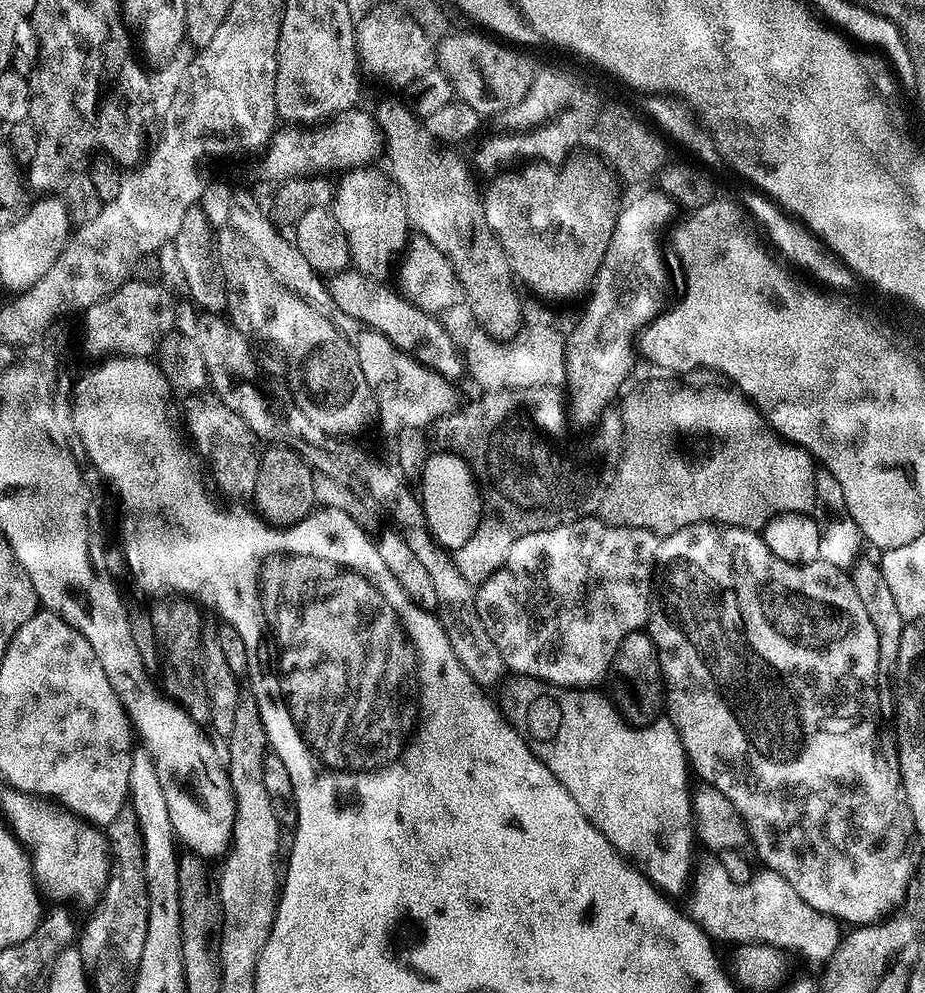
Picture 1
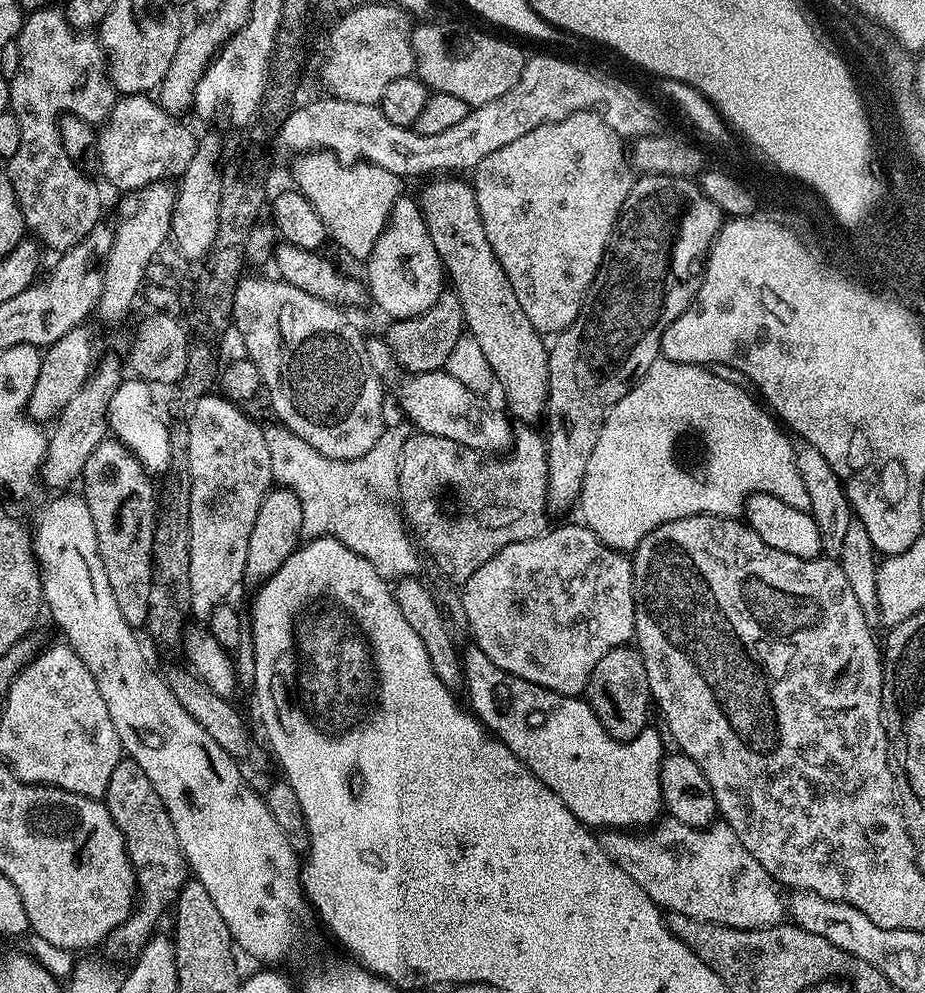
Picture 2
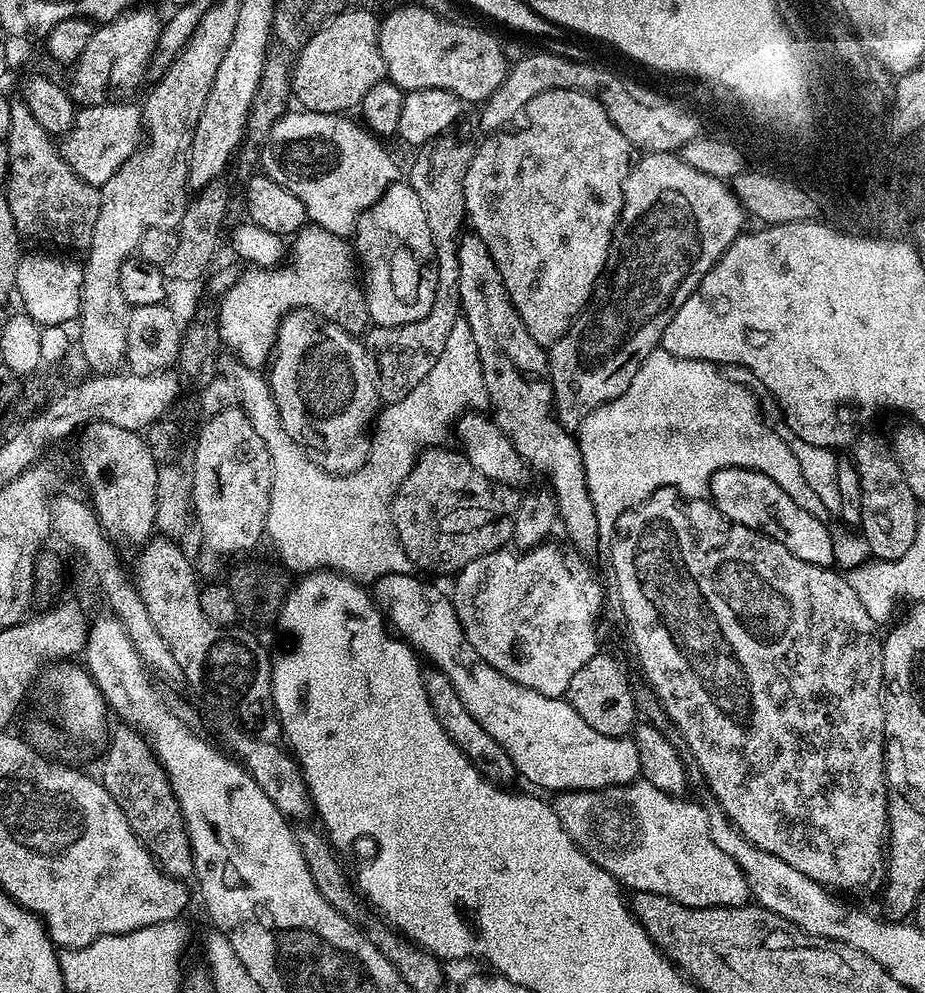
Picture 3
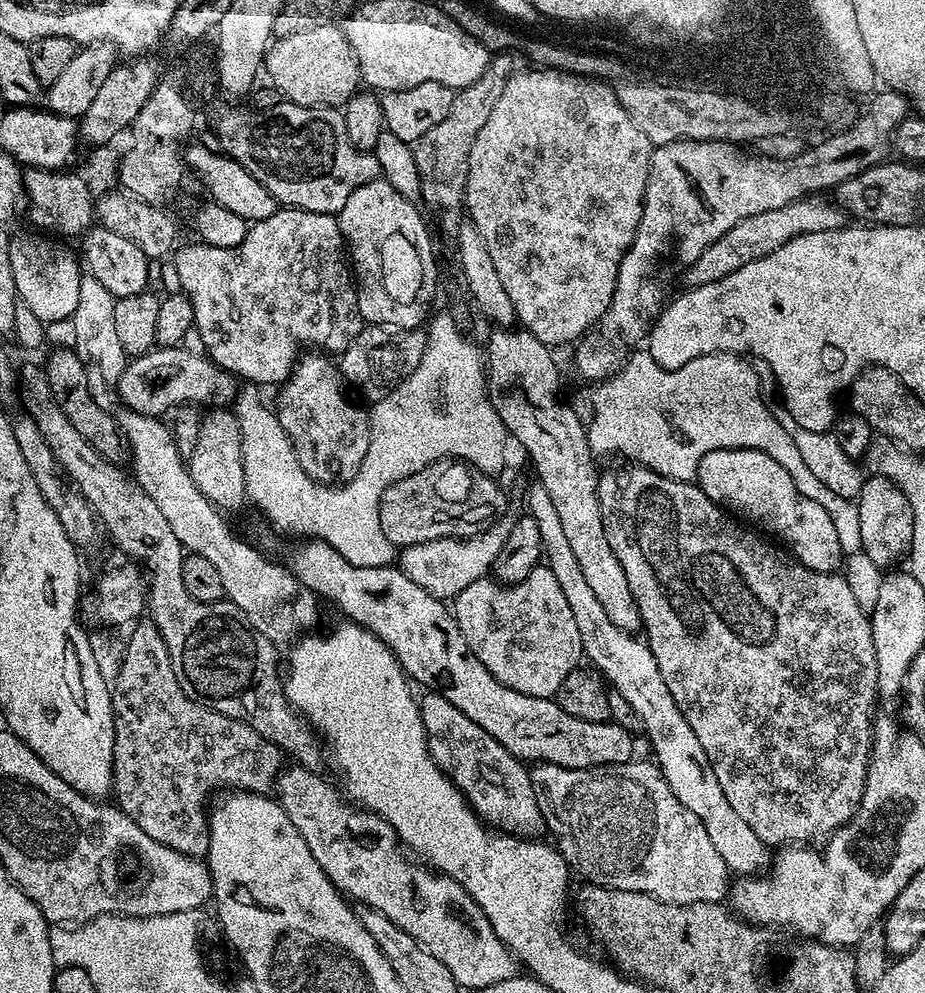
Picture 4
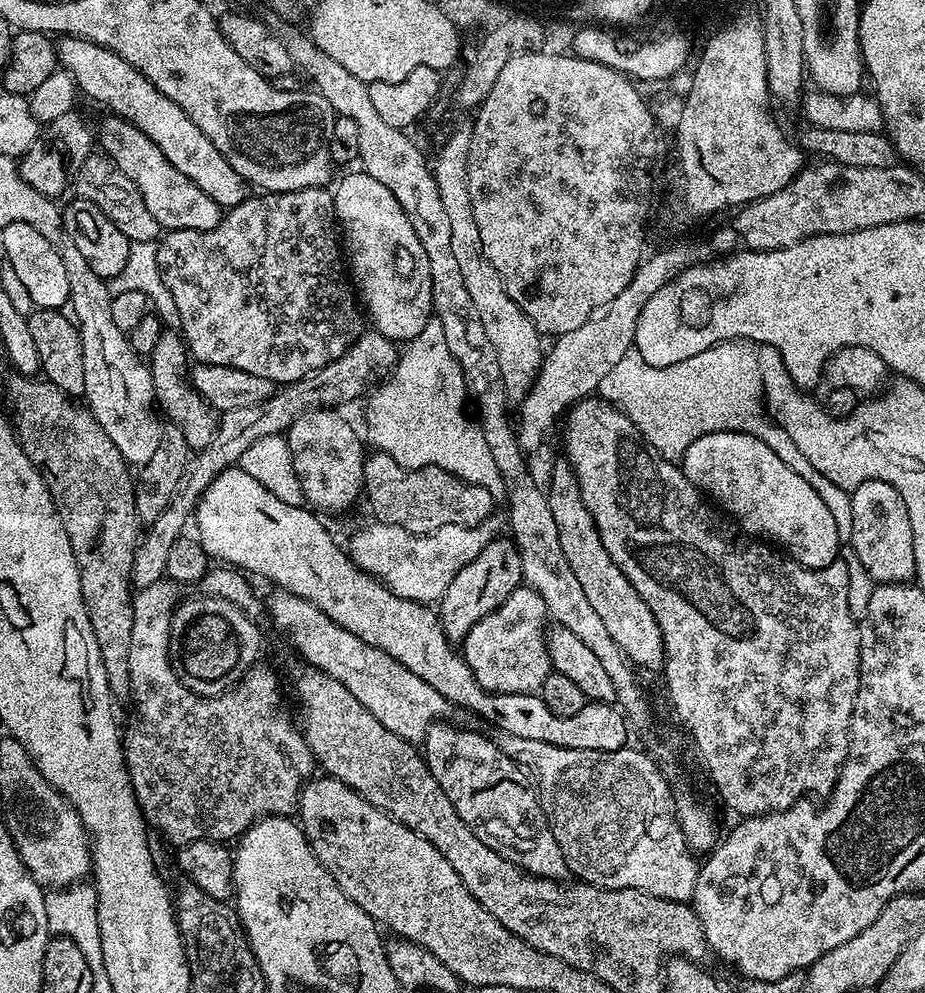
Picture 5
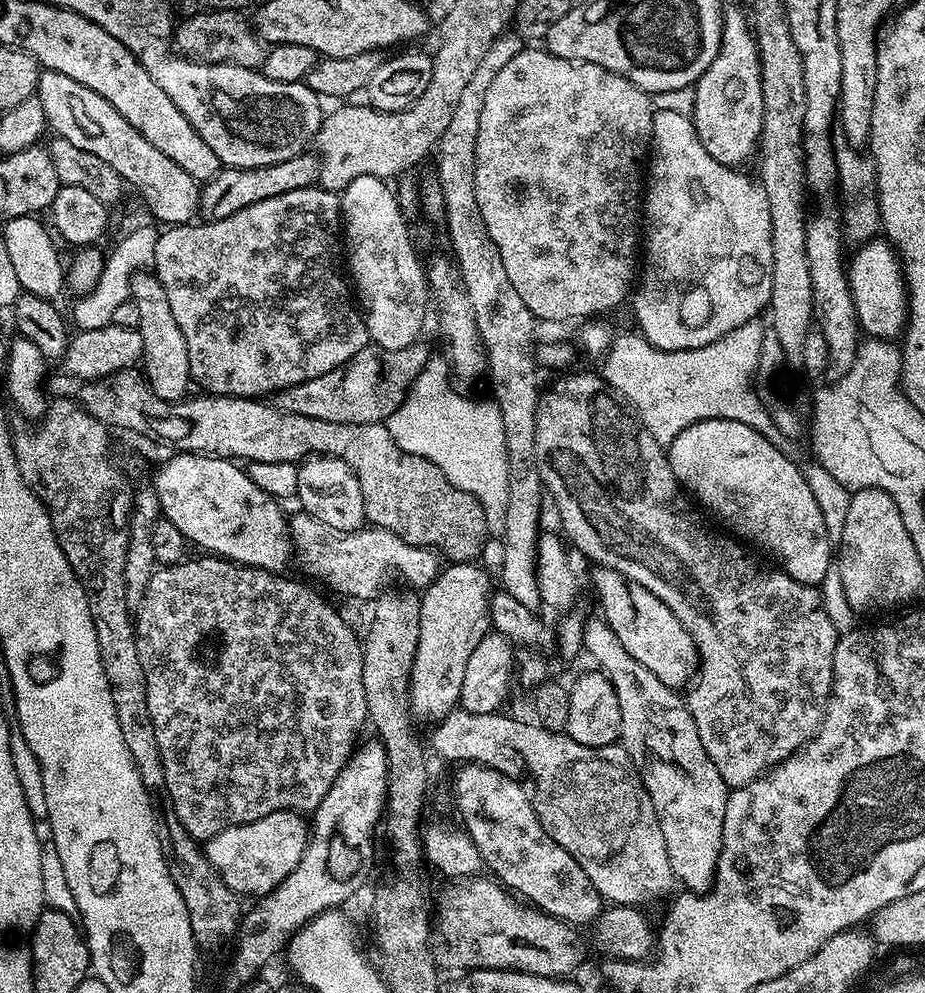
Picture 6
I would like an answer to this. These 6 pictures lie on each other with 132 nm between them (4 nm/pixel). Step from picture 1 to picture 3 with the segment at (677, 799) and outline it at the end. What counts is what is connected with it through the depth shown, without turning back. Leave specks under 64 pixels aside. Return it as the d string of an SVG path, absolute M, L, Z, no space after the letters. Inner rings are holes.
M403 572L379 576L374 581L374 600L382 609L387 623L411 644L421 657L429 656L431 663L439 668L442 674L446 674L446 678L450 678L458 698L462 698L466 710L474 714L478 726L482 726L482 730L486 730L486 734L490 734L490 738L494 738L494 742L498 742L498 746L506 750L517 773L521 777L524 775L530 783L537 784L540 788L549 788L552 794L599 792L600 789L610 788L614 784L630 784L640 776L639 750L635 739L598 734L598 730L594 730L594 726L590 726L590 722L586 722L567 699L538 694L538 690L515 684L513 680L506 678L506 674L494 670L494 666L490 666L490 662L486 662L478 654L478 650L470 646L452 601L445 593L443 596L438 589L423 584L416 574Z

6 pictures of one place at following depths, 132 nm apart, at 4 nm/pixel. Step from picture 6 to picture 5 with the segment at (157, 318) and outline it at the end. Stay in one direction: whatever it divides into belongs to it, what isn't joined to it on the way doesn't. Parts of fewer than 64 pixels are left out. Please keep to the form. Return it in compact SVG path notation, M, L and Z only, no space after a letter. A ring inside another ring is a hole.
M164 330L162 332L150 355L150 367L154 400L163 419L182 430L189 449L199 450L210 446L216 433L218 413L196 393L196 387L192 385L191 379L189 379L190 353L188 345L184 343L183 335L179 331Z

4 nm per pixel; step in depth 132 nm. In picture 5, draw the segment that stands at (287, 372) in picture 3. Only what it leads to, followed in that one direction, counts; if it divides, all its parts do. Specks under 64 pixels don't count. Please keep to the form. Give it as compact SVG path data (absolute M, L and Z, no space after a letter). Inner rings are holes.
M317 408L315 412L302 414L286 433L288 453L292 455L294 474L305 501L321 513L346 511L356 499L361 499L364 490L366 451L351 422L336 412L339 411Z

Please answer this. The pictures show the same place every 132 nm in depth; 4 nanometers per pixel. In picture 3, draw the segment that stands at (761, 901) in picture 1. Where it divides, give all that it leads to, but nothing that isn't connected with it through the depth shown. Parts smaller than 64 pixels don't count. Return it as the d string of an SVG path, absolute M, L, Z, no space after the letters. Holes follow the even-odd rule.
M637 778L630 784L614 784L599 792L559 793L554 807L574 843L621 886L632 888L633 893L650 892L691 908L741 908L749 903L748 883L742 870L730 854L722 854L722 850L714 846L714 838L710 838L708 812L691 804L688 798L668 796L648 780Z

